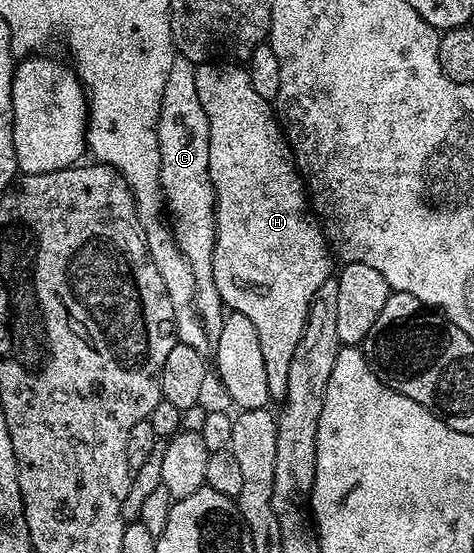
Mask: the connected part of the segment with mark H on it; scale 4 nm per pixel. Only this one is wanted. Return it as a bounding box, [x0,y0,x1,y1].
[194,60,332,404]

